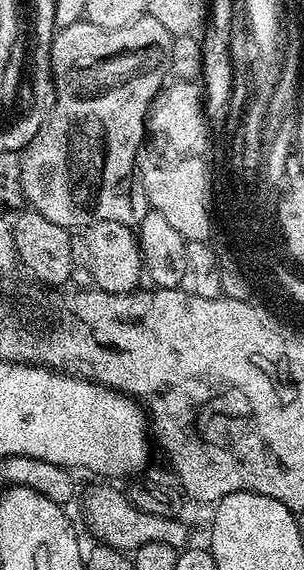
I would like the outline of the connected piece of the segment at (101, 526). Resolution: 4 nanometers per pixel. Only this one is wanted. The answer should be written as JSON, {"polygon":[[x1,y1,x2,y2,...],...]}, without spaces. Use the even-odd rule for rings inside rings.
{"polygon":[[93,489,85,497,85,521,96,540,112,549,134,551,147,543,167,543,180,551,190,544,191,529,184,520,163,515,148,514,129,501,124,492,117,489]]}

